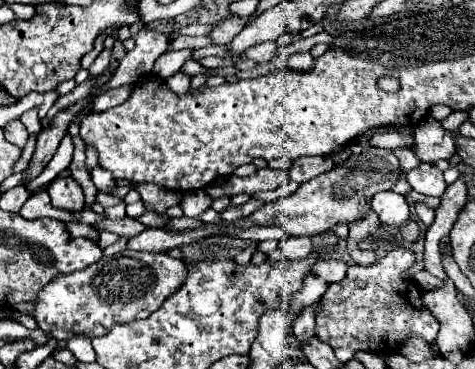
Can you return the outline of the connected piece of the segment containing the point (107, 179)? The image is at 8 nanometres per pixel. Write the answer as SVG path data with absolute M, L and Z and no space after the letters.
M97 166L90 172L90 174L91 179L98 190L115 187L115 179L110 171L101 169L101 167Z

